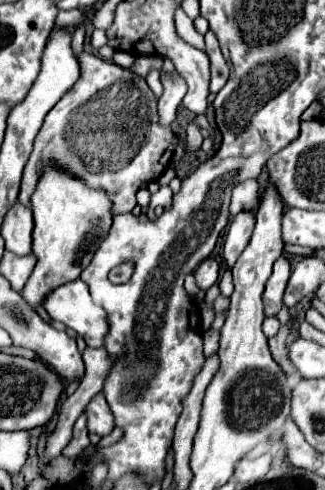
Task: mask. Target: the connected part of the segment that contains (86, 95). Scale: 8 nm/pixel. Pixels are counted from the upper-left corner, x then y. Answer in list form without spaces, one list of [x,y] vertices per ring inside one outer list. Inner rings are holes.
[[[87,52],[81,54],[79,64],[79,80],[51,108],[35,138],[33,152],[23,172],[19,200],[29,206],[43,164],[57,162],[89,184],[89,188],[105,188],[113,200],[113,214],[125,214],[135,208],[135,192],[143,182],[153,182],[165,172],[181,140],[171,128],[159,126],[157,98],[143,78]],[[159,158],[169,160],[161,166],[157,164]]]

